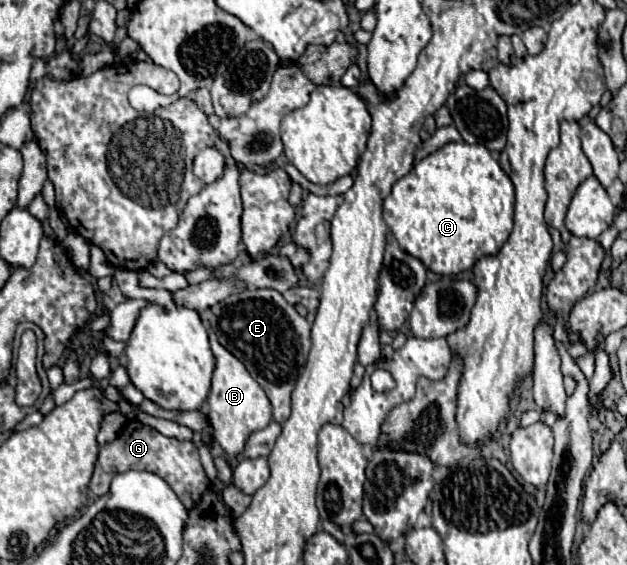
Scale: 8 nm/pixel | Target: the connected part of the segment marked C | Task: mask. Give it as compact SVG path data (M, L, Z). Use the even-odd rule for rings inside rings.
M448 143L436 153L414 163L412 171L398 179L392 193L384 199L384 221L398 239L400 247L420 259L438 275L458 275L474 267L482 255L496 255L506 243L514 215L514 185L498 161L482 145Z

